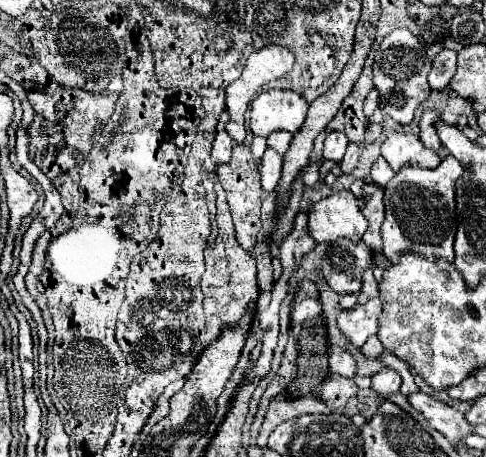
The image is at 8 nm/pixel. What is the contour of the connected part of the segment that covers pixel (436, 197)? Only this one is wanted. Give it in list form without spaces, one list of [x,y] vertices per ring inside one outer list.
[[[446,156],[438,168],[424,170],[418,166],[404,166],[384,186],[386,218],[382,222],[384,254],[394,264],[402,252],[418,252],[422,256],[440,256],[454,262],[454,234],[456,234],[456,200],[454,182],[462,176],[462,166],[454,156]]]

